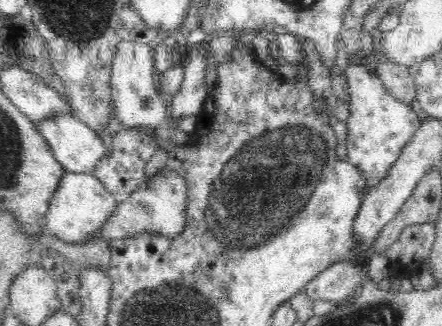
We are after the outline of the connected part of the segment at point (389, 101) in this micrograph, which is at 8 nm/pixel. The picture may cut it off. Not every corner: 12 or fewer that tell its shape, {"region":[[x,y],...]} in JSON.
{"region":[[349,65],[348,162],[372,189],[422,121]]}

